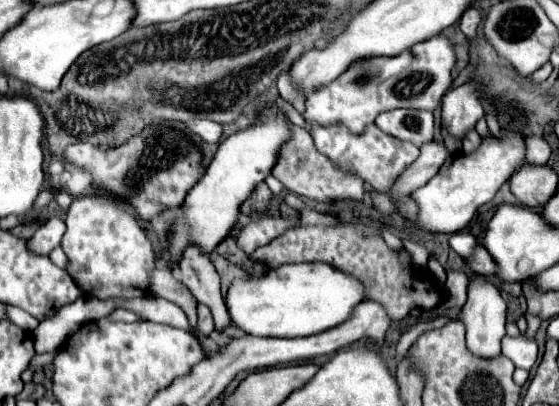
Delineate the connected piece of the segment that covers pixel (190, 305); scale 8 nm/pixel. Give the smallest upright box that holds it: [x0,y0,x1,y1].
[149,266,196,330]

